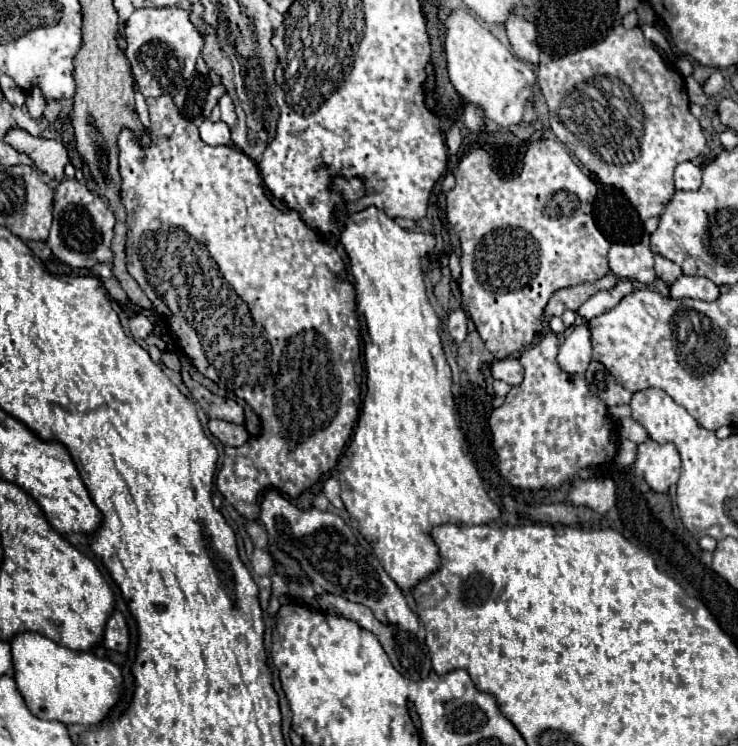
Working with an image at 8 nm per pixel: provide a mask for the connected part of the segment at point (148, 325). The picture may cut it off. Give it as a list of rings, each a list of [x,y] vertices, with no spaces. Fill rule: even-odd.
[[[136,314],[129,320],[129,331],[137,341],[143,341],[153,331],[153,324],[145,315]]]

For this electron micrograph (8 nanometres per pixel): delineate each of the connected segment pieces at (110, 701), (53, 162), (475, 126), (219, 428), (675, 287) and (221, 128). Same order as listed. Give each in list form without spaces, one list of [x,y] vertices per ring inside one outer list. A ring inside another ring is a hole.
[[[19,633],[11,641],[15,683],[33,715],[65,725],[99,725],[123,695],[123,675],[117,665],[93,653],[67,649],[39,633]]]
[[[19,127],[9,129],[5,133],[5,141],[19,153],[29,155],[39,171],[47,173],[49,177],[57,181],[65,177],[63,169],[69,163],[69,157],[63,143],[55,139],[45,139],[45,137],[33,137],[25,129],[19,129]]]
[[[469,103],[465,107],[465,125],[471,129],[471,131],[479,131],[481,129],[481,123],[483,123],[483,113],[481,109],[477,109],[477,105]]]
[[[209,419],[209,431],[223,443],[223,445],[243,445],[249,439],[249,433],[243,425],[227,423],[221,419]]]
[[[689,275],[679,277],[671,285],[669,291],[673,299],[691,297],[691,299],[701,299],[701,301],[715,301],[719,297],[719,287],[713,281],[705,277],[689,277]]]
[[[205,119],[199,127],[199,133],[201,133],[201,139],[207,143],[207,145],[229,145],[231,143],[231,133],[229,133],[229,127],[225,123],[211,123],[209,119]]]

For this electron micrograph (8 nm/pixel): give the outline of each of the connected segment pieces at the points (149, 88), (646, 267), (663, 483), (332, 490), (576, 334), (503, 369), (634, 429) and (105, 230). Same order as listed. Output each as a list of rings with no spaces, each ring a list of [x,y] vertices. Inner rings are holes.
[[[137,9],[121,31],[123,53],[131,65],[135,85],[145,97],[177,95],[185,81],[193,75],[197,57],[203,49],[203,35],[197,33],[185,9]]]
[[[641,243],[613,245],[609,251],[609,267],[621,279],[639,281],[643,285],[651,285],[655,281],[653,253],[647,245]]]
[[[647,439],[639,445],[633,467],[635,475],[645,479],[653,491],[665,493],[679,479],[681,459],[675,445],[657,445],[653,439]]]
[[[333,477],[327,479],[325,485],[323,485],[323,493],[337,509],[343,509],[343,503],[341,503],[341,497],[339,497],[339,481],[337,479],[333,479]]]
[[[587,323],[575,325],[563,339],[557,361],[567,373],[585,373],[591,363],[591,331]]]
[[[507,357],[507,359],[501,359],[501,361],[493,361],[489,365],[489,369],[491,369],[493,379],[501,379],[501,381],[505,381],[509,385],[519,385],[521,383],[523,369],[521,369],[521,363],[515,357]]]
[[[621,419],[617,425],[619,425],[621,437],[625,437],[625,439],[629,439],[633,443],[641,443],[641,441],[645,441],[649,437],[645,433],[645,429],[641,429],[641,425],[637,425],[633,419]]]
[[[63,179],[53,193],[53,225],[47,237],[47,245],[53,255],[71,267],[91,269],[95,263],[109,263],[113,259],[111,239],[113,239],[115,217],[107,205],[93,195],[77,179]]]

